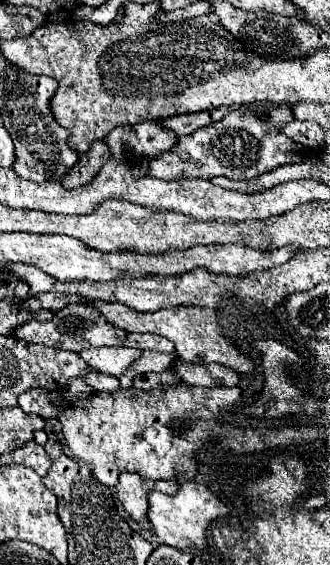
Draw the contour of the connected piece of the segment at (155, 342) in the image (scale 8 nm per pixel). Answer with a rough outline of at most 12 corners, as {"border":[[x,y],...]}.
{"border":[[129,333],[125,347],[175,353],[171,341],[159,335]]}

